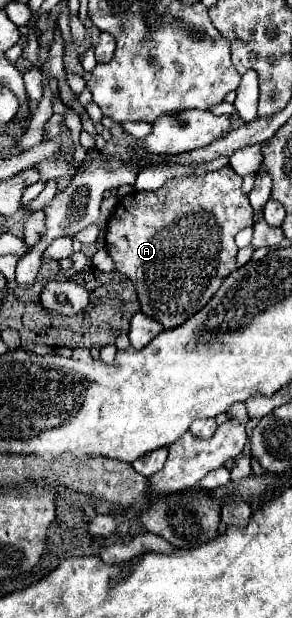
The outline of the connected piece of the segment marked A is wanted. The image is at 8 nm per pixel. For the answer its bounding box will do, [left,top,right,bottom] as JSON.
[106,165,252,329]

